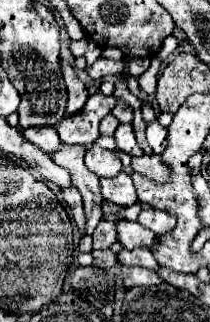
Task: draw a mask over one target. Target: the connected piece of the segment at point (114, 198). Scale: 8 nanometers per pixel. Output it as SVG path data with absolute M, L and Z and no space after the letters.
M121 172L113 178L101 178L101 192L107 202L117 206L133 206L137 202L135 186L127 172Z

